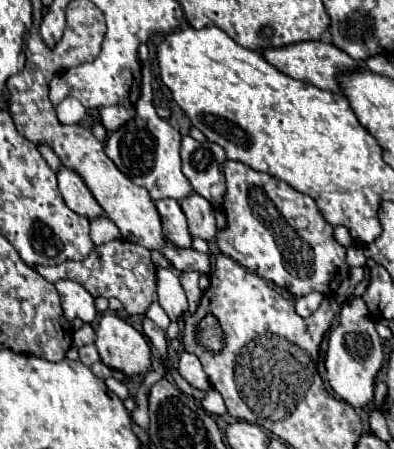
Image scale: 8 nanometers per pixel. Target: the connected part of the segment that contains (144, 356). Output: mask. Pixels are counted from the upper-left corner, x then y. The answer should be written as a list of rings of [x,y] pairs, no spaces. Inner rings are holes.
[[[104,312],[96,330],[96,348],[108,368],[128,376],[150,368],[150,346],[146,338],[114,312]]]

